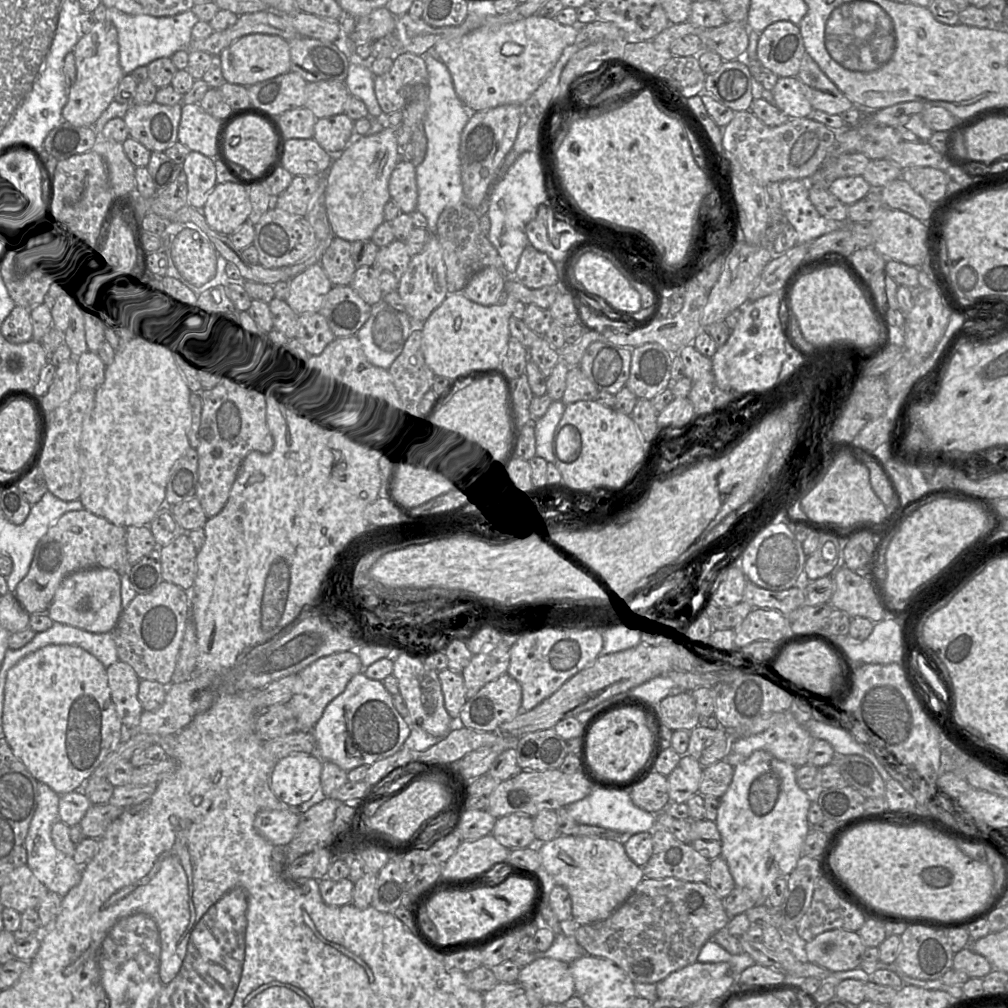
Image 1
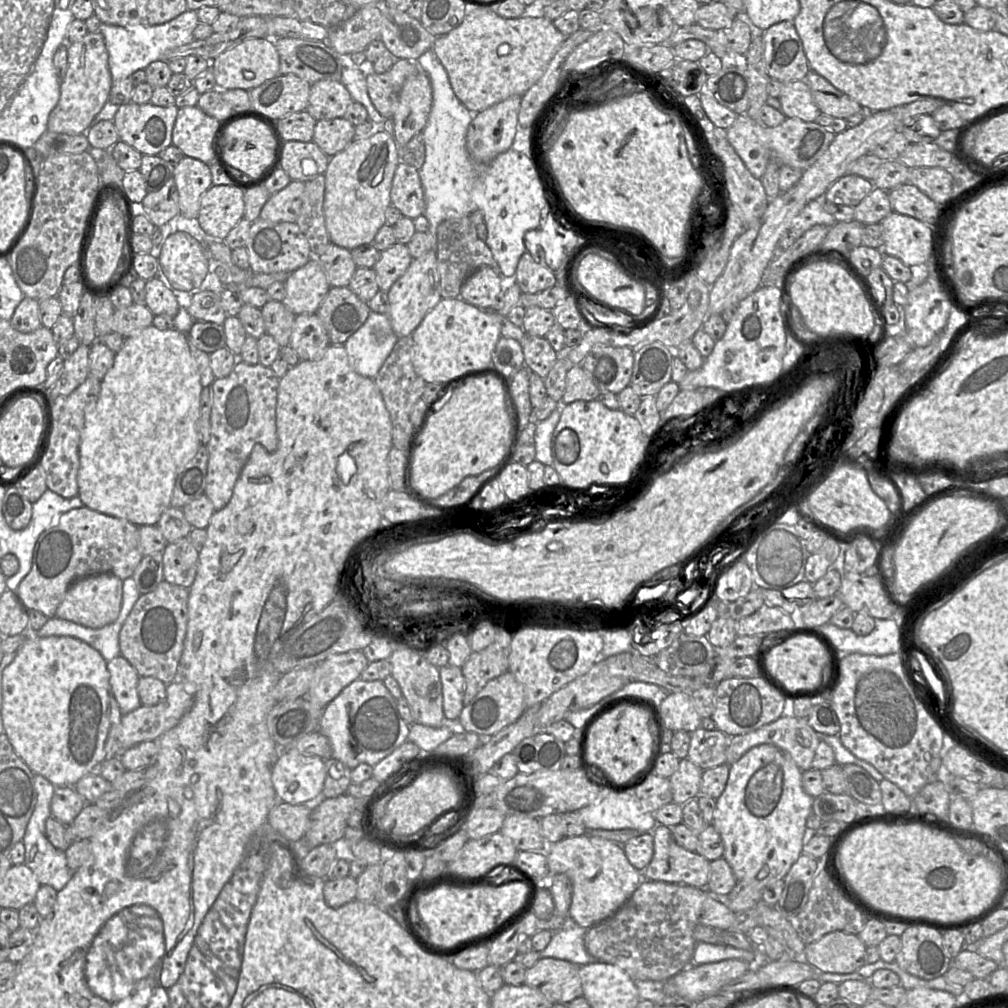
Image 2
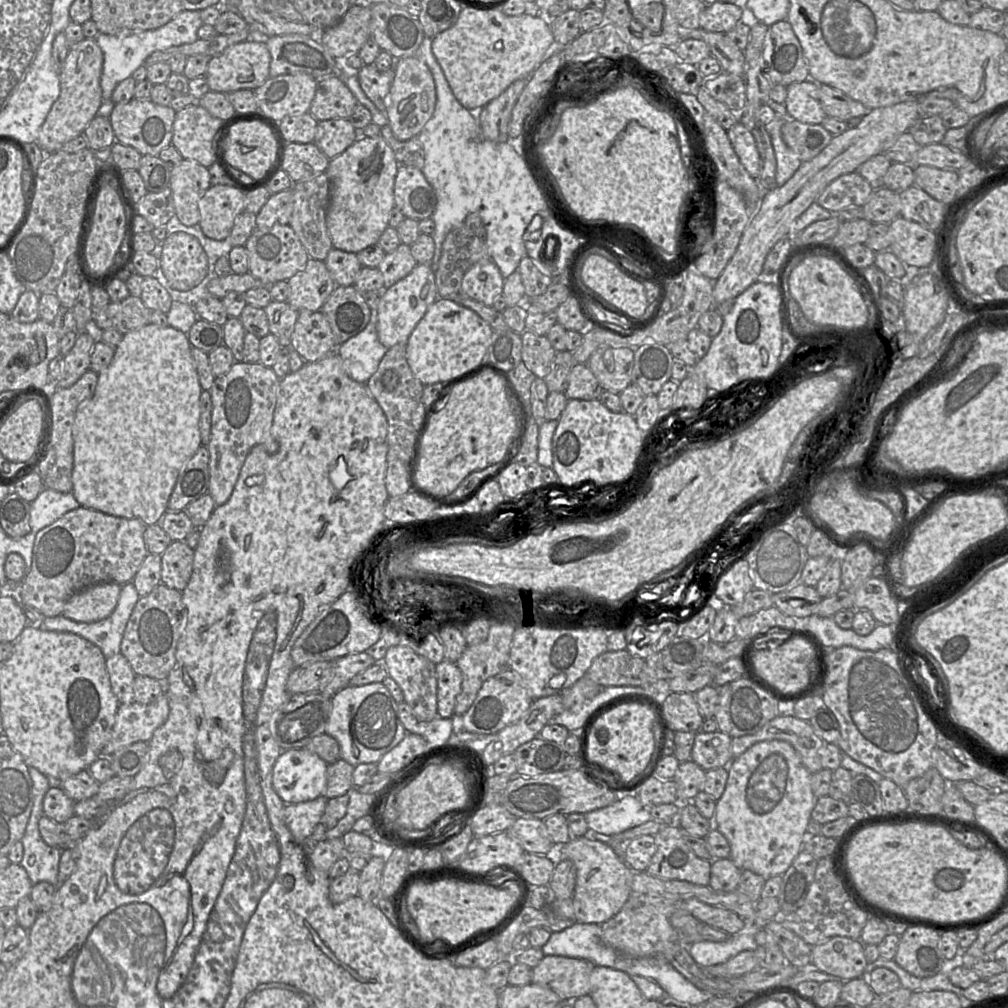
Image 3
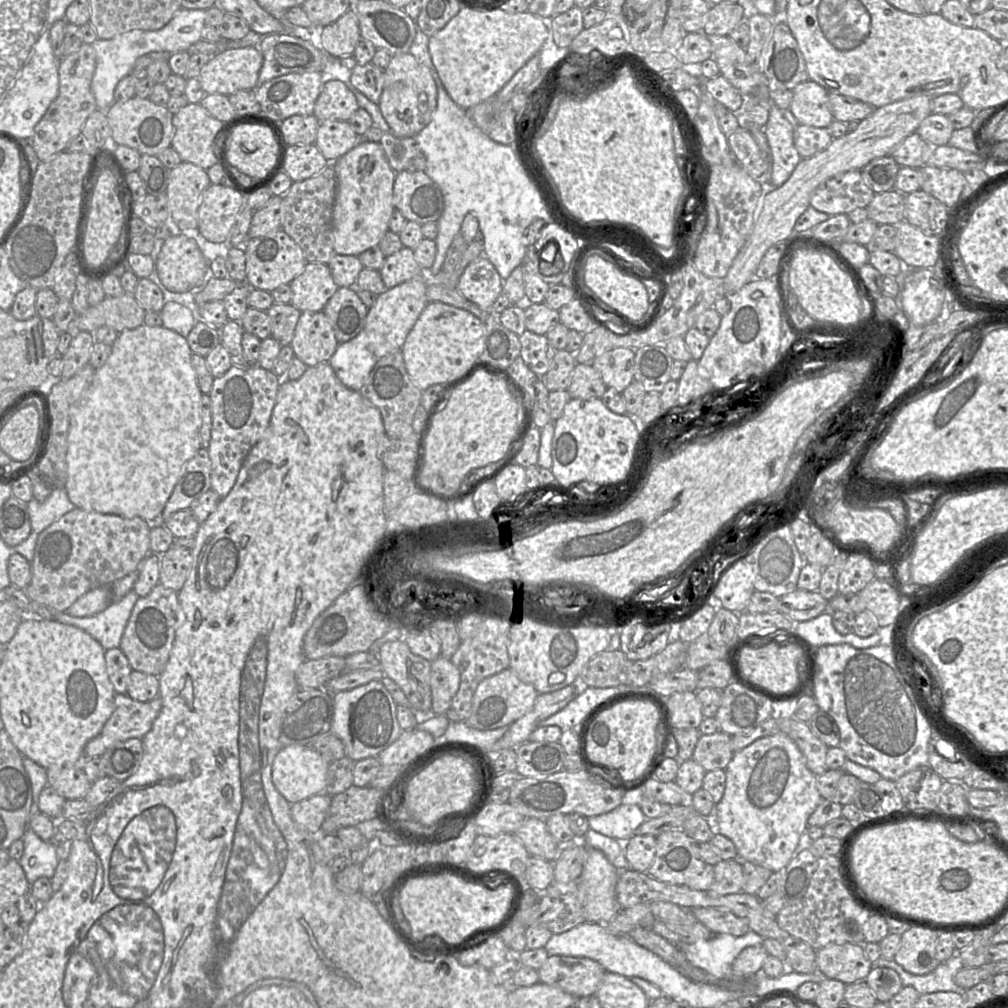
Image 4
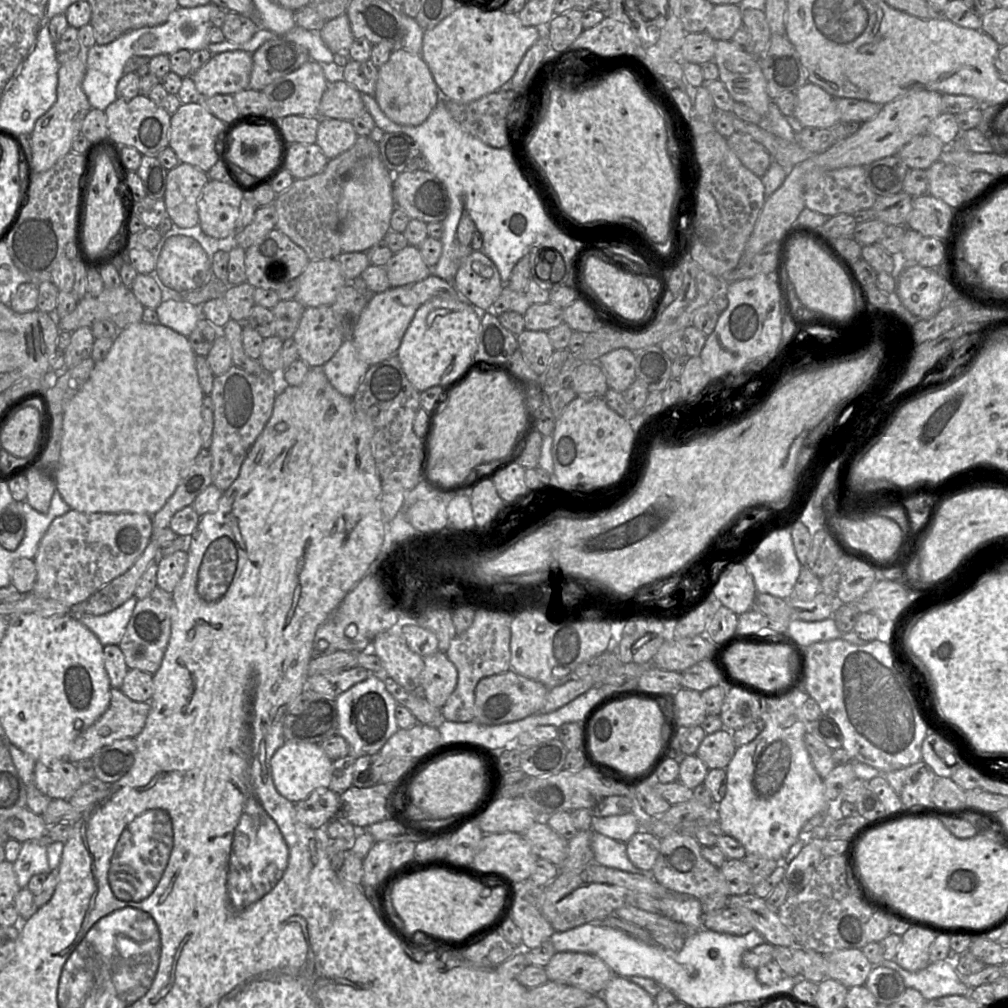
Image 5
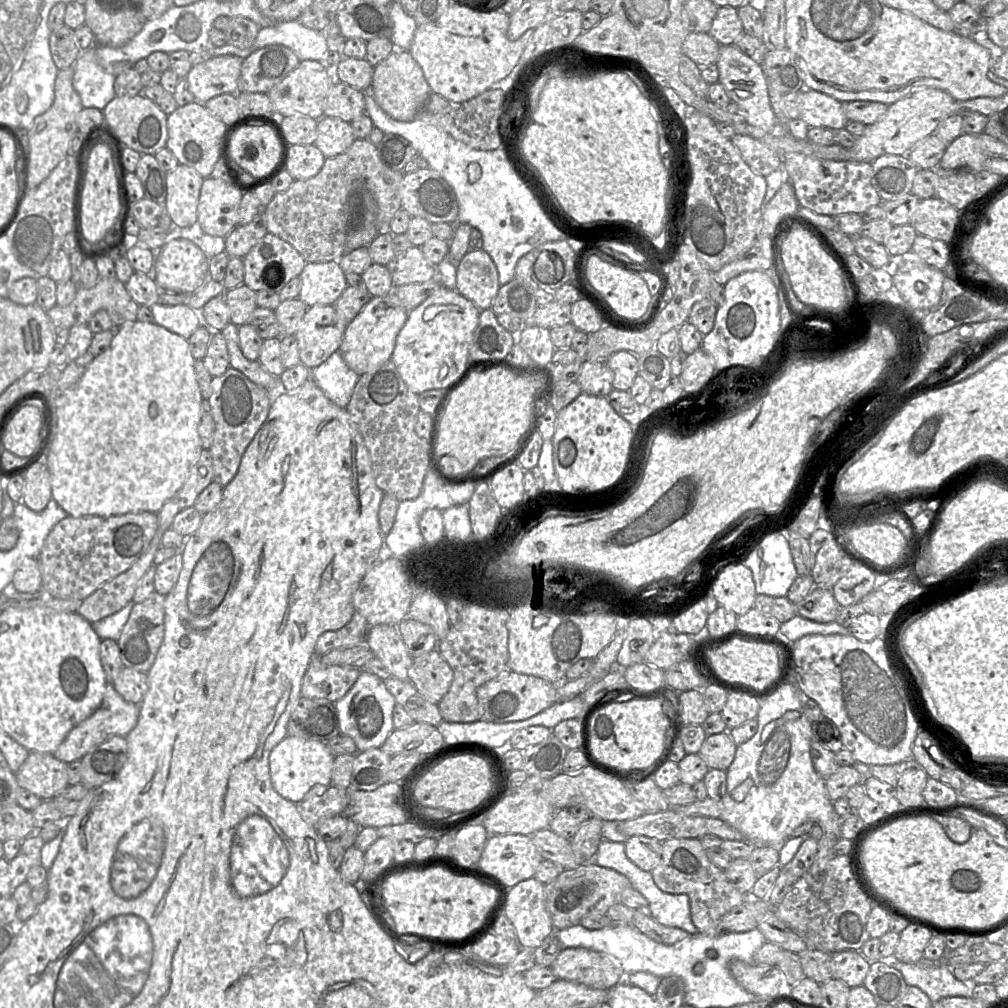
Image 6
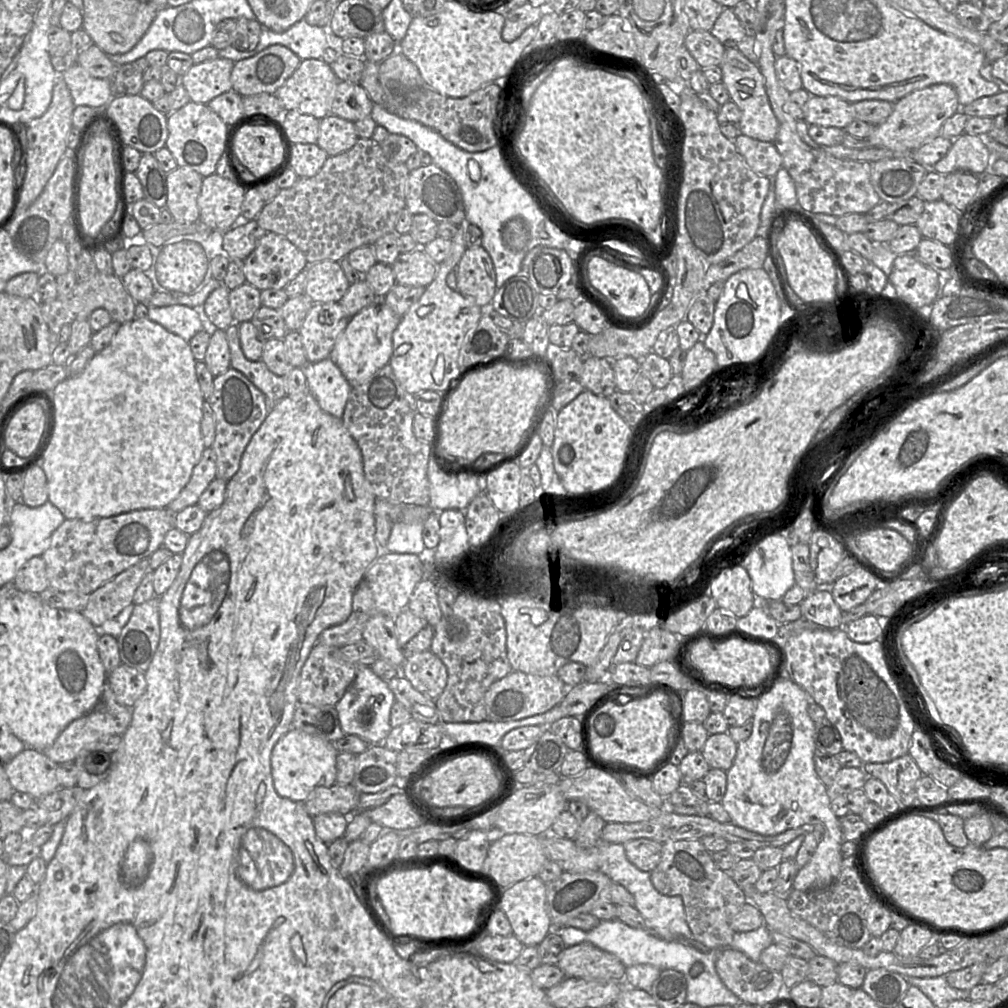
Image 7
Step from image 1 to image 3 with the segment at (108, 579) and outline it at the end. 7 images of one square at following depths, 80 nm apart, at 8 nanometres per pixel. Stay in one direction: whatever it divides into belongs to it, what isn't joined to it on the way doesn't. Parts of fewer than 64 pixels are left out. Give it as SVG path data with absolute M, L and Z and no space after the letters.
M99 582L74 593L66 602L63 615L78 622L96 622L107 618L115 609L122 585Z

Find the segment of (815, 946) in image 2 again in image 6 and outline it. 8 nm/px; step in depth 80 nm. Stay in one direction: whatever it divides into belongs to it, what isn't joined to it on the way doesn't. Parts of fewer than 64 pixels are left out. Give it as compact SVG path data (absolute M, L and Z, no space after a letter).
M841 951L831 954L832 978L843 981L849 988L863 985L871 963L860 951Z

